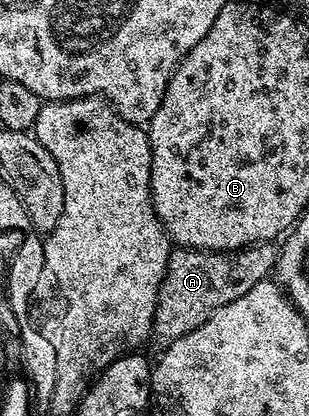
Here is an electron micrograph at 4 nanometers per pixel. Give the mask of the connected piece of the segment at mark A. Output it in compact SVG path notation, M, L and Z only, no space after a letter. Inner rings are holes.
M271 241L226 253L172 250L155 306L154 338L159 338L160 344L166 345L177 341L177 337L185 337L185 333L193 333L193 329L209 321L217 309L229 305L229 301L237 301L237 297L245 297L253 285L268 278L274 272L276 258L277 247Z

